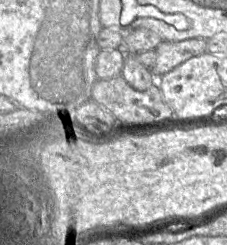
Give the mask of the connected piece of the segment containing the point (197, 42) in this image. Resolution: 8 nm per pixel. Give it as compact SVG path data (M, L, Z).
M192 38L183 41L162 41L156 48L156 61L151 68L155 76L162 76L188 59L207 52L207 40Z

